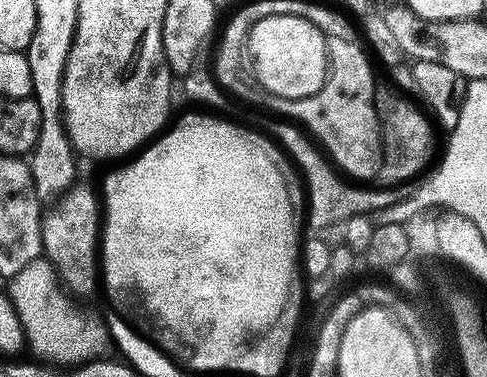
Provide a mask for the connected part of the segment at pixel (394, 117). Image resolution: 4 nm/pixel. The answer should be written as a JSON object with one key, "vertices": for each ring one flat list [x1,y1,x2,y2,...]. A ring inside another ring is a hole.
{"vertices":[[386,92,382,96,381,93,376,103,379,119,384,125,384,155,376,180,382,186,398,186,401,185,401,180,410,180,417,172,422,172,429,166,430,159,434,156,435,125,431,117,421,107,418,109,406,96,397,96,394,92]]}

